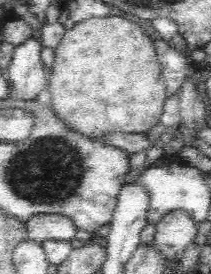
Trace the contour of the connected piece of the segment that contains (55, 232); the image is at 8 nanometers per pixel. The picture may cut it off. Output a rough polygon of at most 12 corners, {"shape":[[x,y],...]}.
{"shape":[[32,214],[26,238],[71,241],[77,232],[61,214]]}

